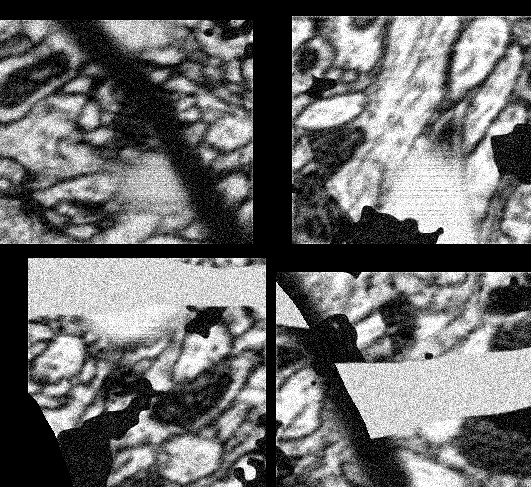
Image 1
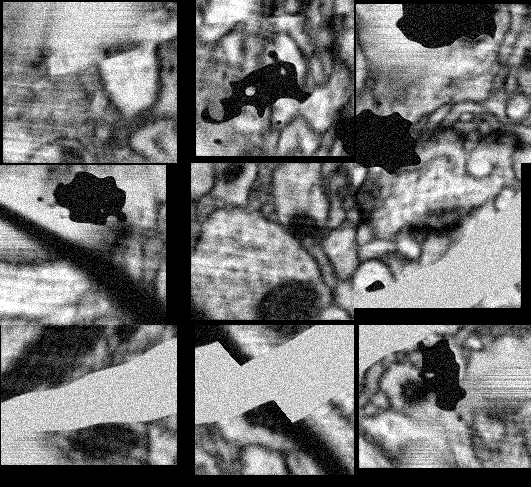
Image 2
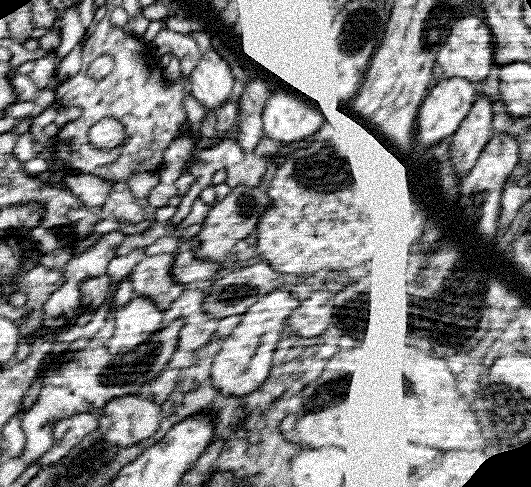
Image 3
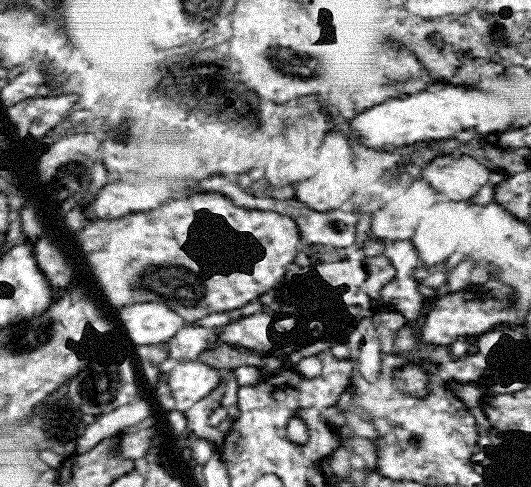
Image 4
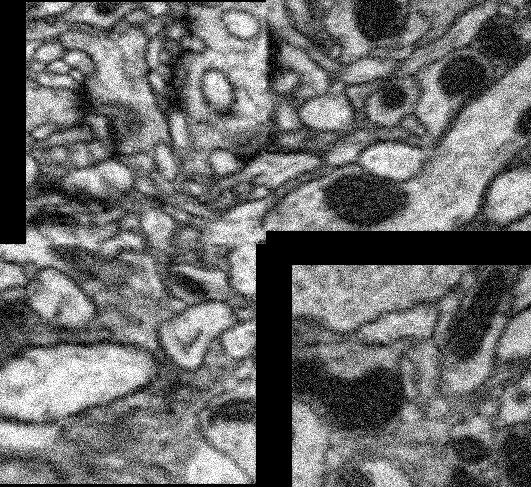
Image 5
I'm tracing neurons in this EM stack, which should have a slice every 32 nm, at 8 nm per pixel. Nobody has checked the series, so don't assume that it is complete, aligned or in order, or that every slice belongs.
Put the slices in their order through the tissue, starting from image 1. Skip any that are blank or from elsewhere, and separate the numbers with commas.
1, 3, 5, 2, 4

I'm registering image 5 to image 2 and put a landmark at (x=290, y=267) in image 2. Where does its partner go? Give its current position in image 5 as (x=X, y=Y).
(x=308, y=205)

